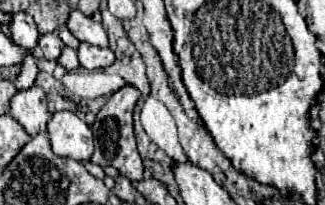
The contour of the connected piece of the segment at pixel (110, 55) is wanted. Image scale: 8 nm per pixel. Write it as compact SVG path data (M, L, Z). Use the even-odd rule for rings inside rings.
M80 44L78 48L78 60L80 66L86 70L96 70L96 68L106 68L114 64L114 52L110 48L98 48L92 44Z

